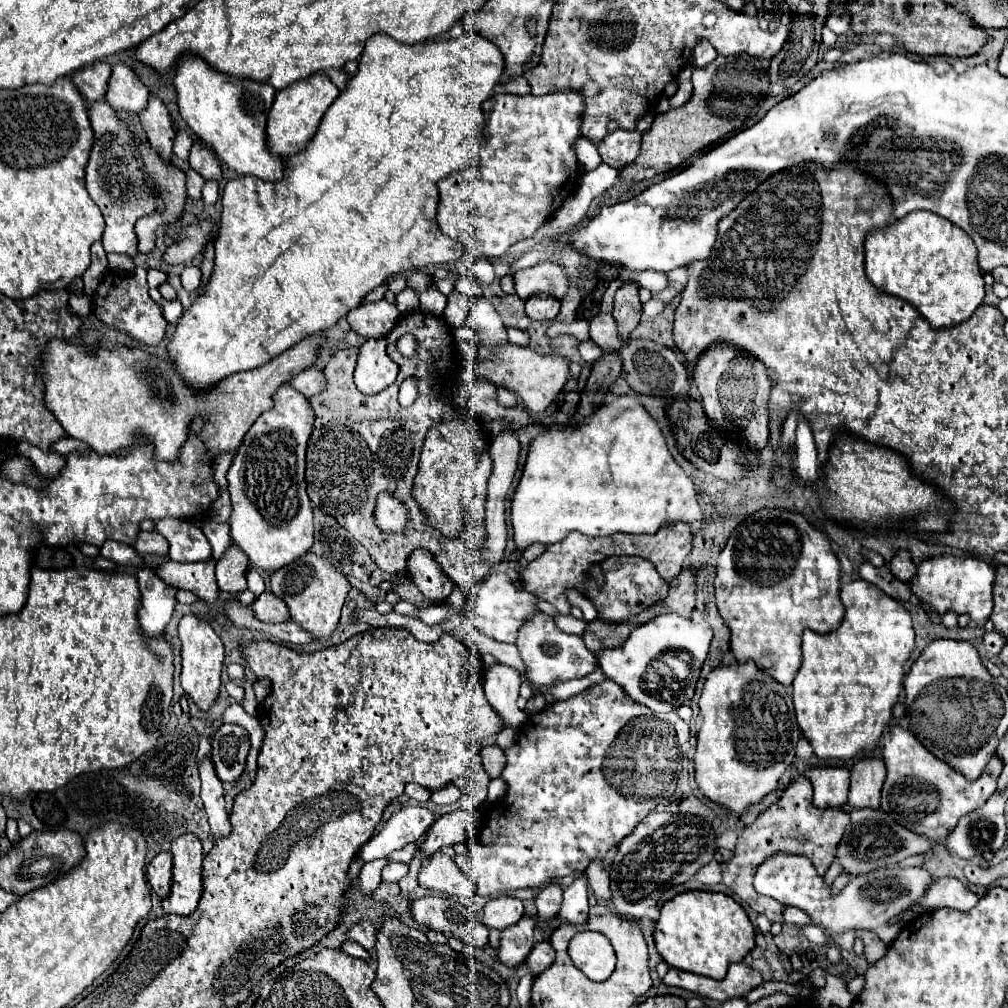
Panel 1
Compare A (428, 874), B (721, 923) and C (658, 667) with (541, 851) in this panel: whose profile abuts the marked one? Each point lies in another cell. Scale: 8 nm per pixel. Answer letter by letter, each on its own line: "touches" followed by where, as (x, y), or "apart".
A: touches (463, 871)
B: apart
C: touches (637, 701)

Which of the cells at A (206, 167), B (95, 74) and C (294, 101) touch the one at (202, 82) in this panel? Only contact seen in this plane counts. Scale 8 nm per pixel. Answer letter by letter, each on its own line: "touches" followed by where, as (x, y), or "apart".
A: touches (210, 149)
B: apart
C: touches (264, 131)

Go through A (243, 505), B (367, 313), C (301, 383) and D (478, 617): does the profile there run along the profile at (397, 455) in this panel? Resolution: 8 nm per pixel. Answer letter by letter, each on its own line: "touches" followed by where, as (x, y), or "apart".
A: touches (306, 452)
B: touches (395, 325)
C: touches (325, 387)
D: touches (478, 584)

